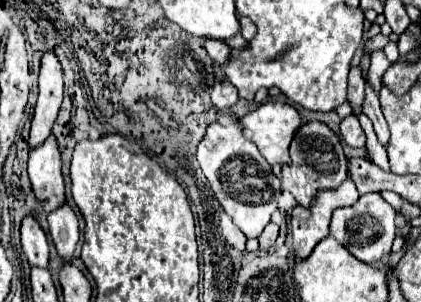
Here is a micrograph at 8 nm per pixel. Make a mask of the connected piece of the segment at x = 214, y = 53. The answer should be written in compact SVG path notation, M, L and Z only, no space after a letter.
M206 40L206 52L214 62L226 62L230 56L230 48L222 40Z

